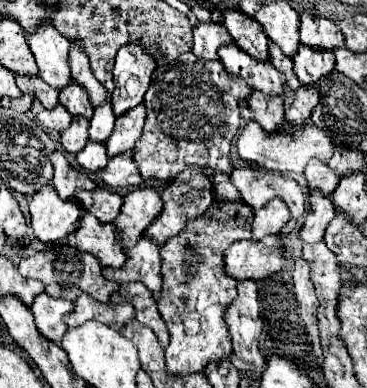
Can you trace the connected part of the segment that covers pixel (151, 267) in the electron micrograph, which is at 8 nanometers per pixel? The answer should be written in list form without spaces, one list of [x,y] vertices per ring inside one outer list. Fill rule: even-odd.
[[[140,239],[140,243],[136,243],[136,247],[132,247],[132,251],[128,251],[128,259],[122,269],[112,271],[110,267],[104,267],[102,275],[114,283],[140,281],[148,287],[154,301],[158,301],[160,289],[162,289],[160,249],[156,247],[156,243],[152,243],[148,239]]]

